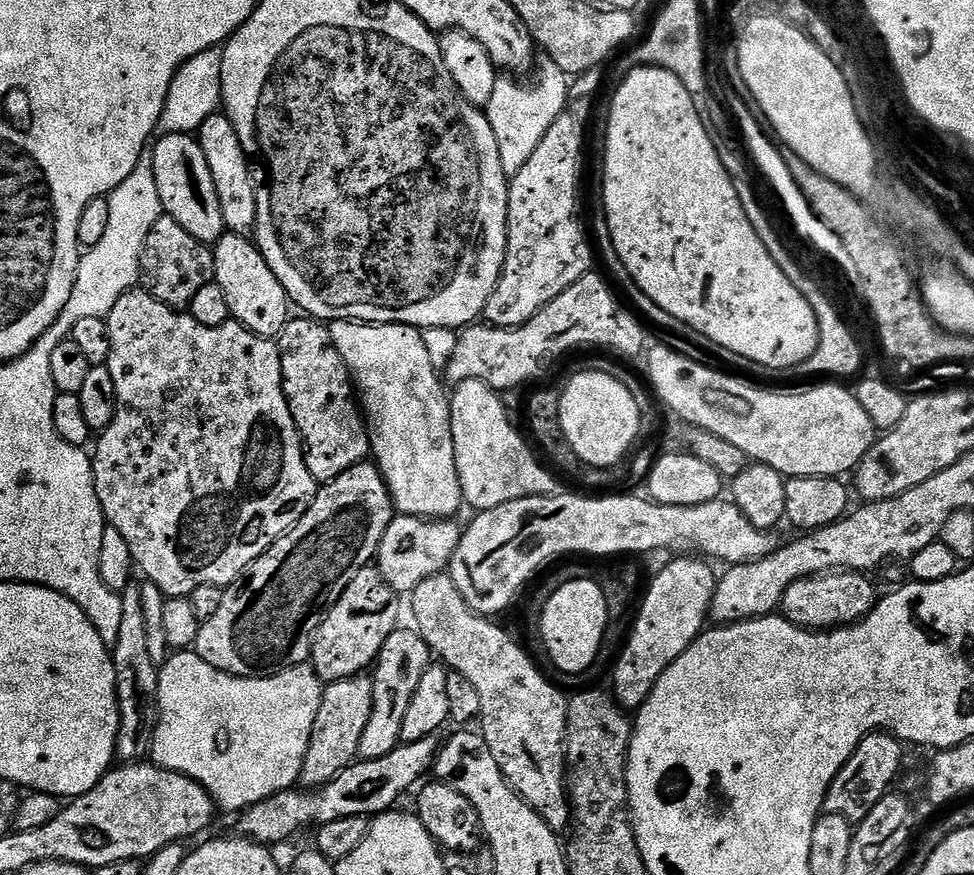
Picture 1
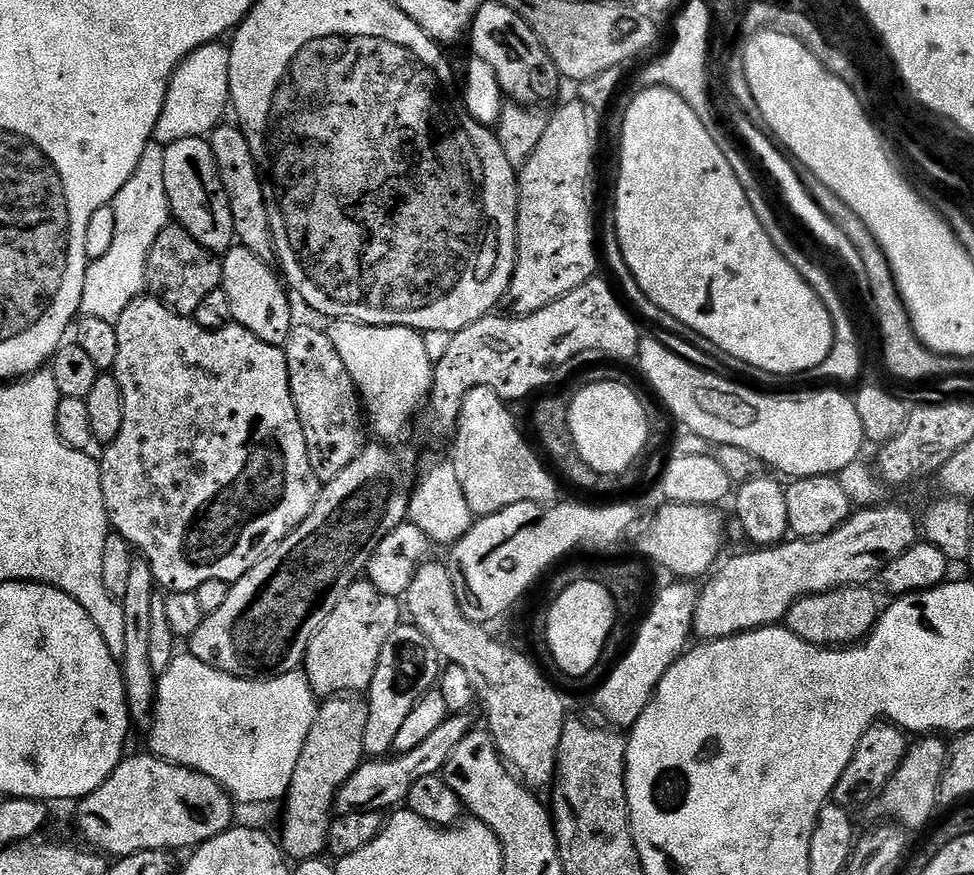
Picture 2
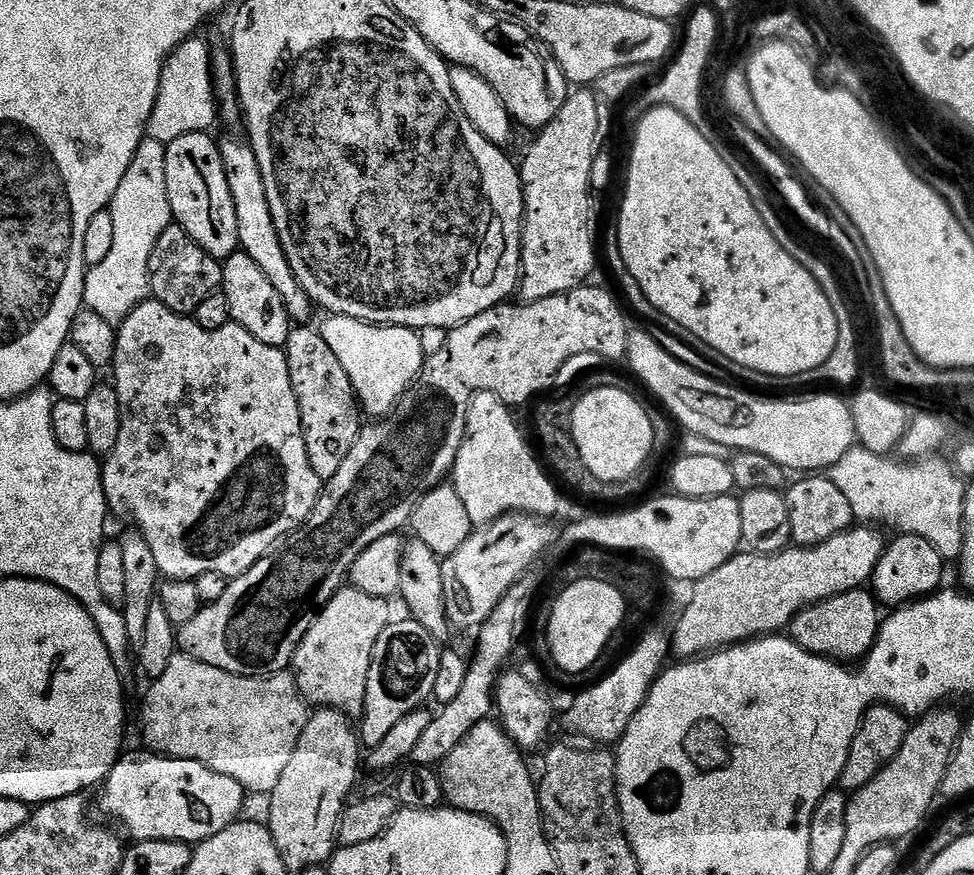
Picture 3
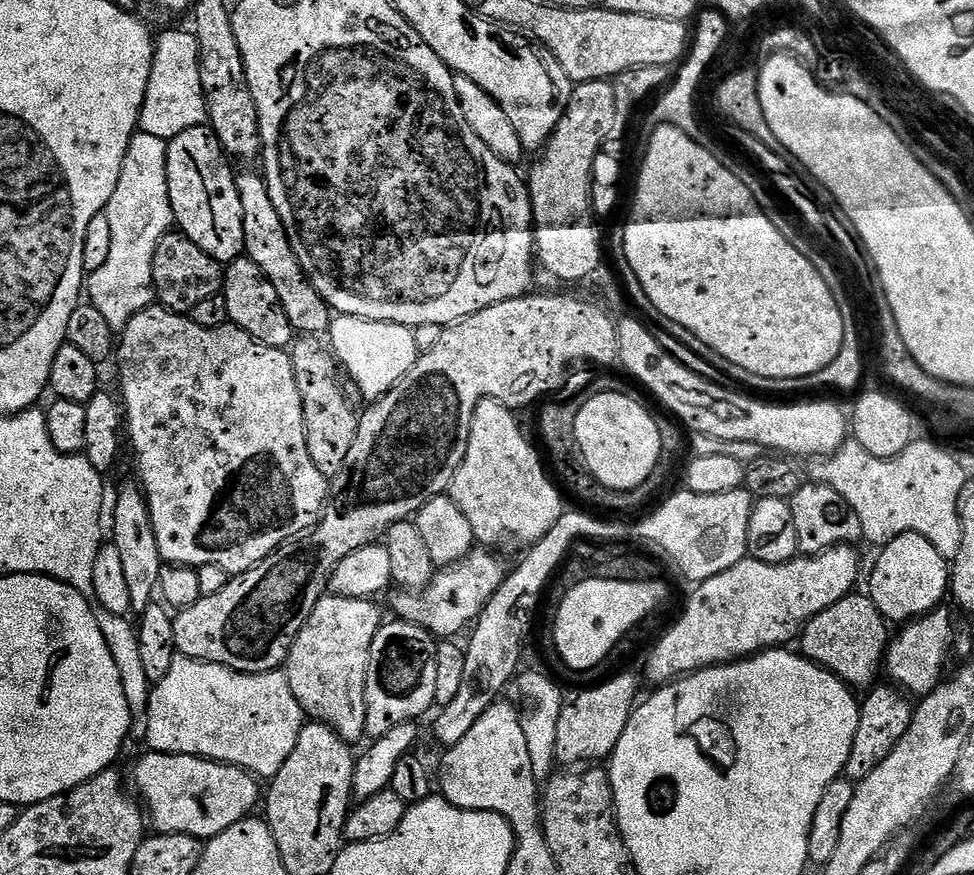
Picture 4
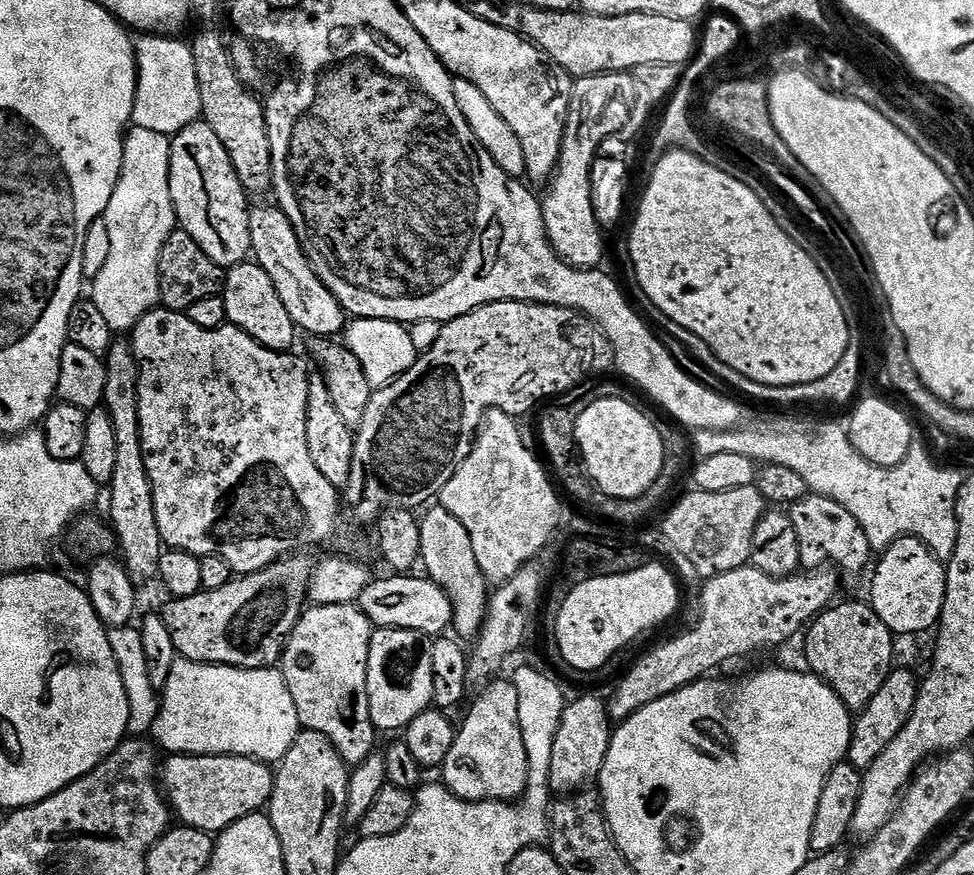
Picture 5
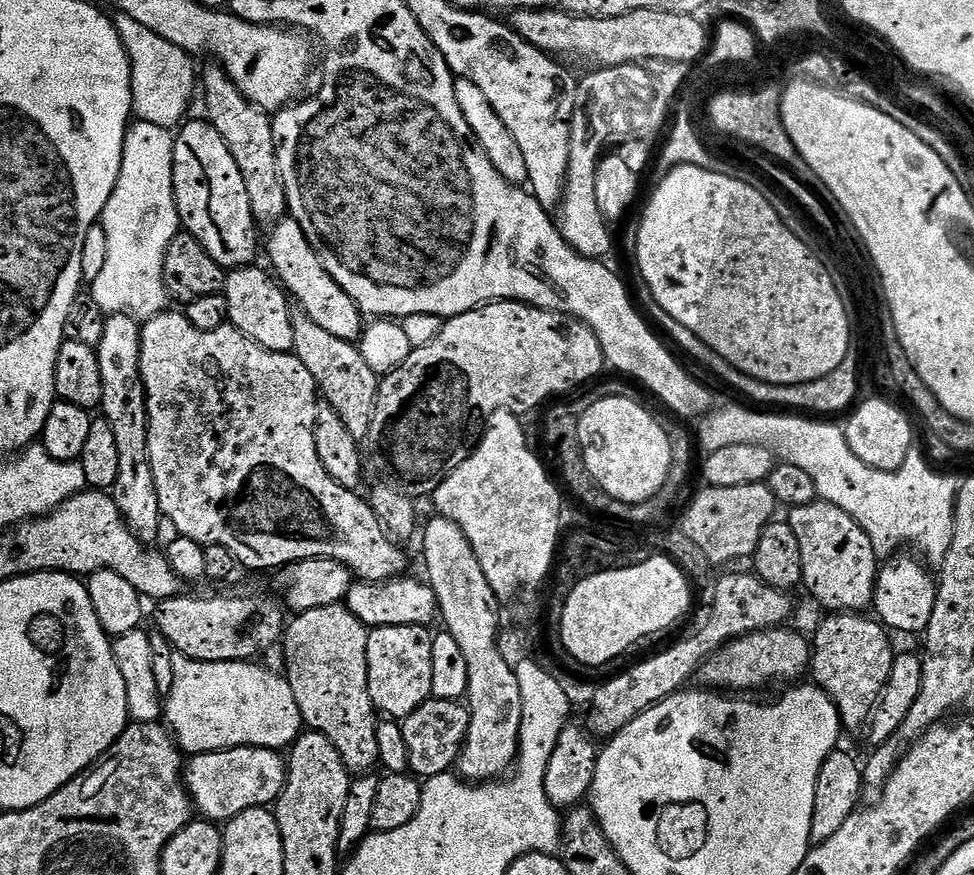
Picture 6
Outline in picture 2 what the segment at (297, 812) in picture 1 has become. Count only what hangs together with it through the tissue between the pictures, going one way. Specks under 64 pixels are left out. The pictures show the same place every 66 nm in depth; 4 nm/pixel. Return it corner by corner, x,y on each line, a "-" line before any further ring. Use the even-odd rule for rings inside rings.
452,714
447,720
442,721
426,738
422,738
419,746
414,750
389,755
387,758
372,758
360,765
346,778
344,785
336,791
335,811
339,815
354,814
355,812
379,812
395,809
407,801
410,786
418,782
418,778
440,776
444,771
450,754
466,738
470,731
467,715

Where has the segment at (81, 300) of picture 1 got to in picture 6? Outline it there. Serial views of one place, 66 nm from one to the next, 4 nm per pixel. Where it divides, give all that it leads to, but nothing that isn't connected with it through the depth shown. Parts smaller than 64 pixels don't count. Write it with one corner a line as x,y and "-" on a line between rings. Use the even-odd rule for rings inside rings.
131,123
123,144
122,170
100,219
106,232
108,267
99,278
98,288
108,292
116,304
127,296
132,304
144,299
148,316
158,315
165,307
168,291
162,266
168,242
182,228
172,177
175,145
176,137
169,129
154,123

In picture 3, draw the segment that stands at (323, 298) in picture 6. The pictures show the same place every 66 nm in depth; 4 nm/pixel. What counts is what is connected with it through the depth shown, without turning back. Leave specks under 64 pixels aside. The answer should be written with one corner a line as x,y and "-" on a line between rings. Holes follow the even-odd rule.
228,134
225,140
219,141
222,154
222,166
230,182
230,198
234,198
234,214
238,214
238,238
240,248
262,269
262,274
270,278
274,290
282,294
282,302
288,311
288,319
297,325
304,326
314,311
312,299
302,290
298,278
294,278
294,270
290,270
290,262
280,245
278,230
274,226
274,218
270,214
270,202
266,202
266,186
262,182
262,170
258,166
258,158
254,154
247,139

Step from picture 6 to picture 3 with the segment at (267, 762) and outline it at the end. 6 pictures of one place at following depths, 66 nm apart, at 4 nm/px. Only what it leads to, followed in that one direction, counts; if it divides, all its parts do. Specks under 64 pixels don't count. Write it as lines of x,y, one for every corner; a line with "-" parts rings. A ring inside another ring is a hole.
143,751
121,755
99,789
101,810
117,820
133,841
169,840
195,846
235,824
243,813
246,793
234,778
226,778
202,762

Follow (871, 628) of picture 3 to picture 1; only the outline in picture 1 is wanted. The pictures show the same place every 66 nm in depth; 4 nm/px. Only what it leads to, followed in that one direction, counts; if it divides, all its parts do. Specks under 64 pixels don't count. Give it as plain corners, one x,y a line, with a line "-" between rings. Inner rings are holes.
826,572
823,576
802,578
786,590
778,612
794,626
809,630
846,628
872,613
876,607
878,591
863,572

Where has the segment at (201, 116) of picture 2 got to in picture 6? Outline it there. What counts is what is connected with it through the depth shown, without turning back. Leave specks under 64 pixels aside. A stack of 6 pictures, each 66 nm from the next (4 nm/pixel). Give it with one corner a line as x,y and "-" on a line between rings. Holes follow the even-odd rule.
117,15
114,23
132,67
132,111
135,119
169,130
179,129
189,115
192,95
198,92
198,68
196,72
192,65
195,64
193,57
166,42
166,38
158,38
154,30
146,30
146,26
134,22
134,18

